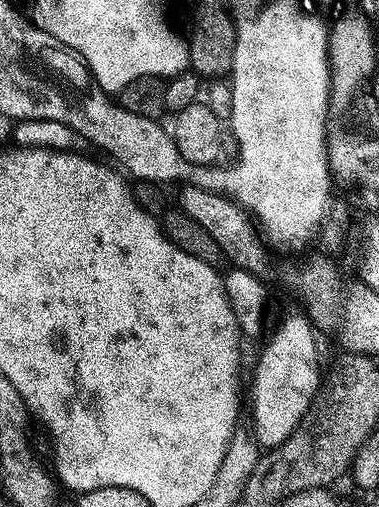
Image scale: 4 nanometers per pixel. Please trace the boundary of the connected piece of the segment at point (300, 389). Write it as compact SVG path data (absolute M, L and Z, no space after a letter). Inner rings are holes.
M289 316L277 336L261 352L257 373L253 376L253 421L251 427L262 446L284 444L299 426L309 407L317 399L323 383L322 369L317 369L317 340L308 316ZM314 336L314 337L313 337ZM269 444L269 445L268 445Z

